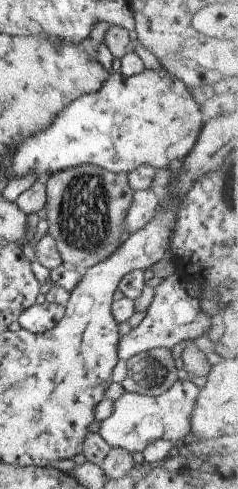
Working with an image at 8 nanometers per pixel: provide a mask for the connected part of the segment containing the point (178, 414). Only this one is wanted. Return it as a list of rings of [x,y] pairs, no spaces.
[[[178,379],[168,391],[164,391],[158,397],[124,392],[112,403],[112,413],[98,423],[98,435],[110,447],[123,449],[130,454],[143,451],[148,443],[156,439],[179,441],[190,433],[190,415],[198,393],[200,393],[198,381]]]

